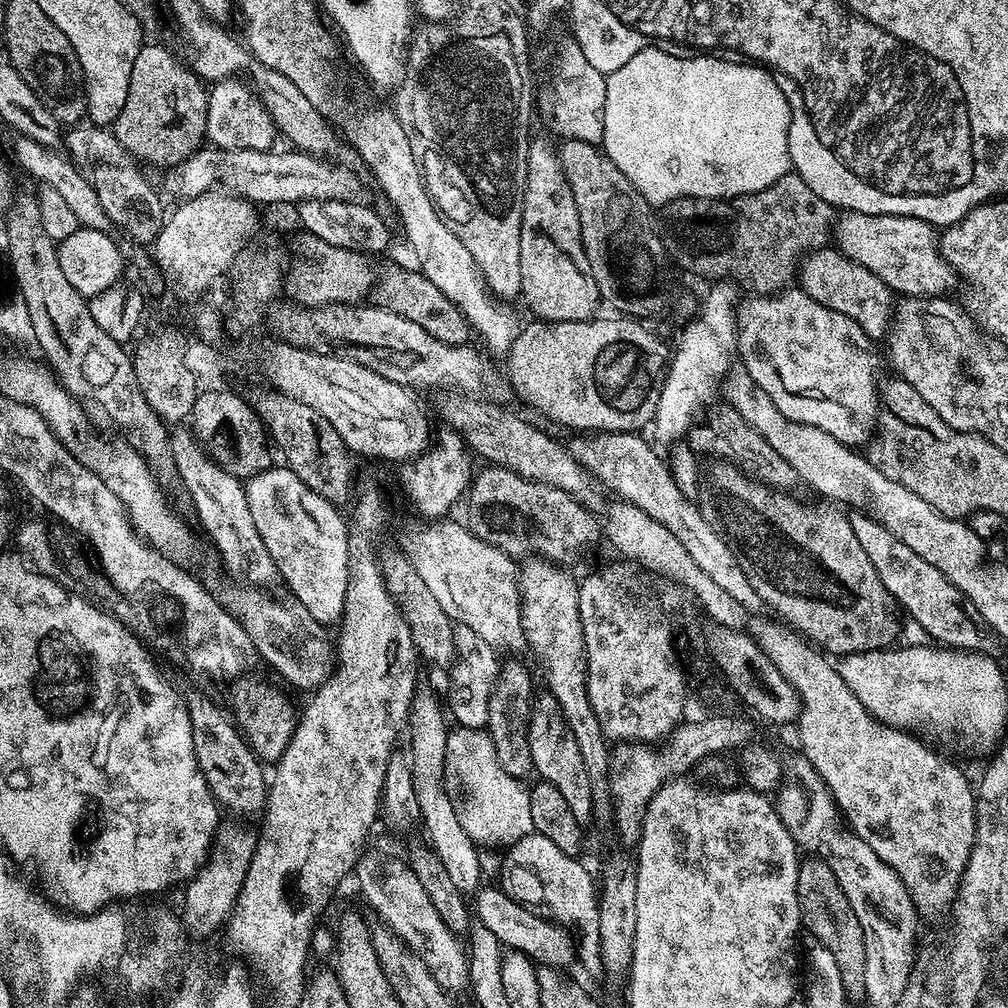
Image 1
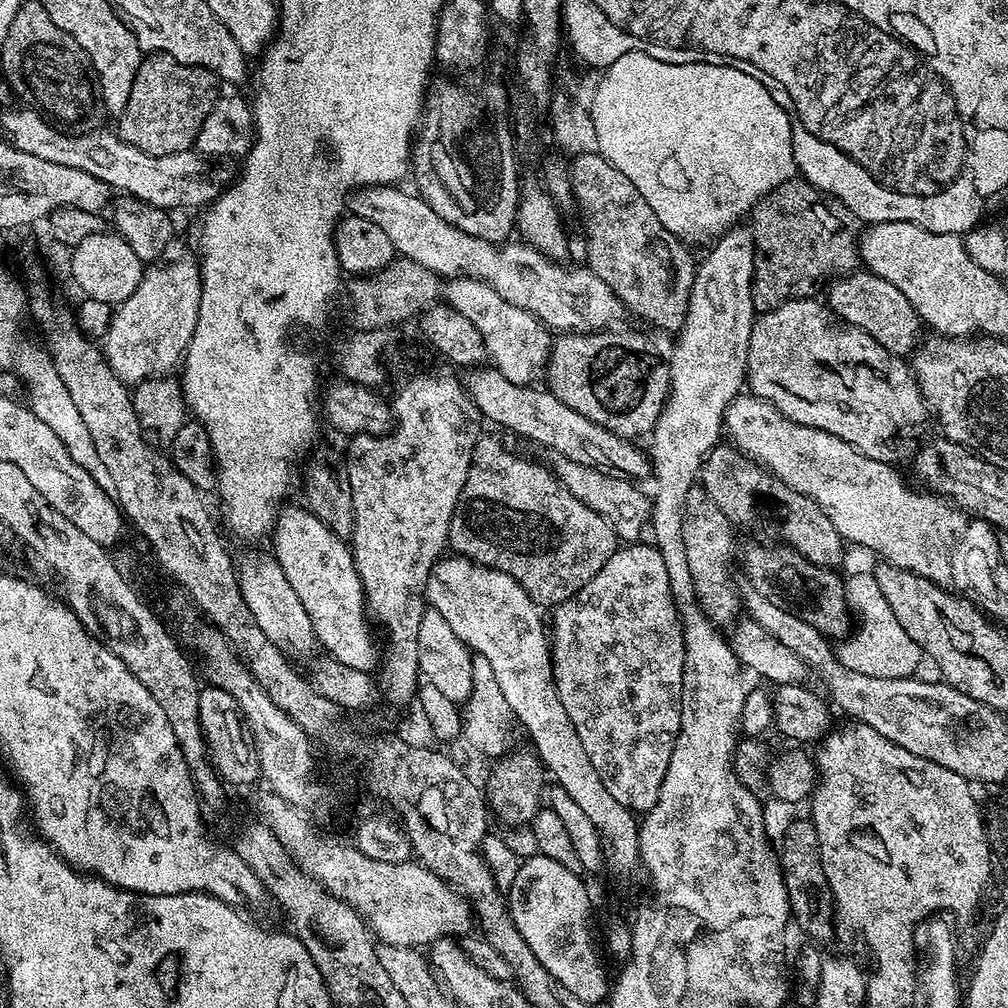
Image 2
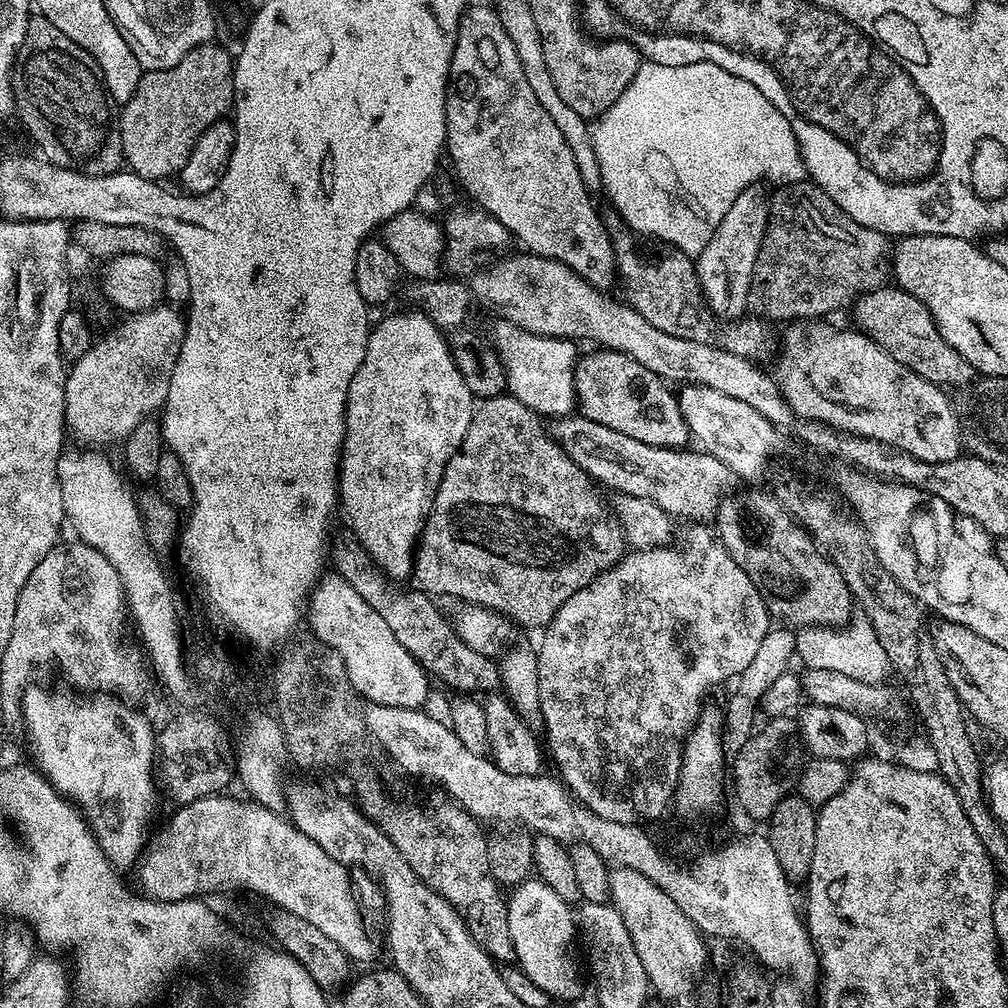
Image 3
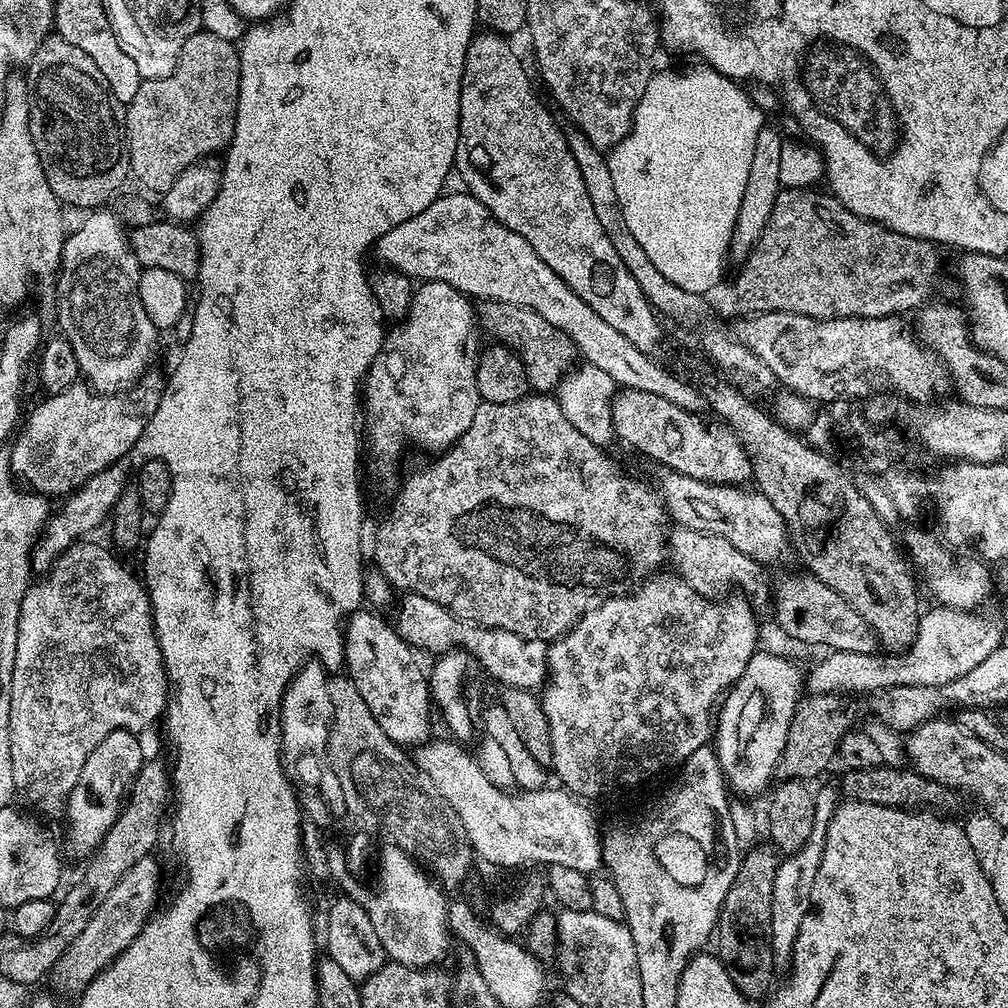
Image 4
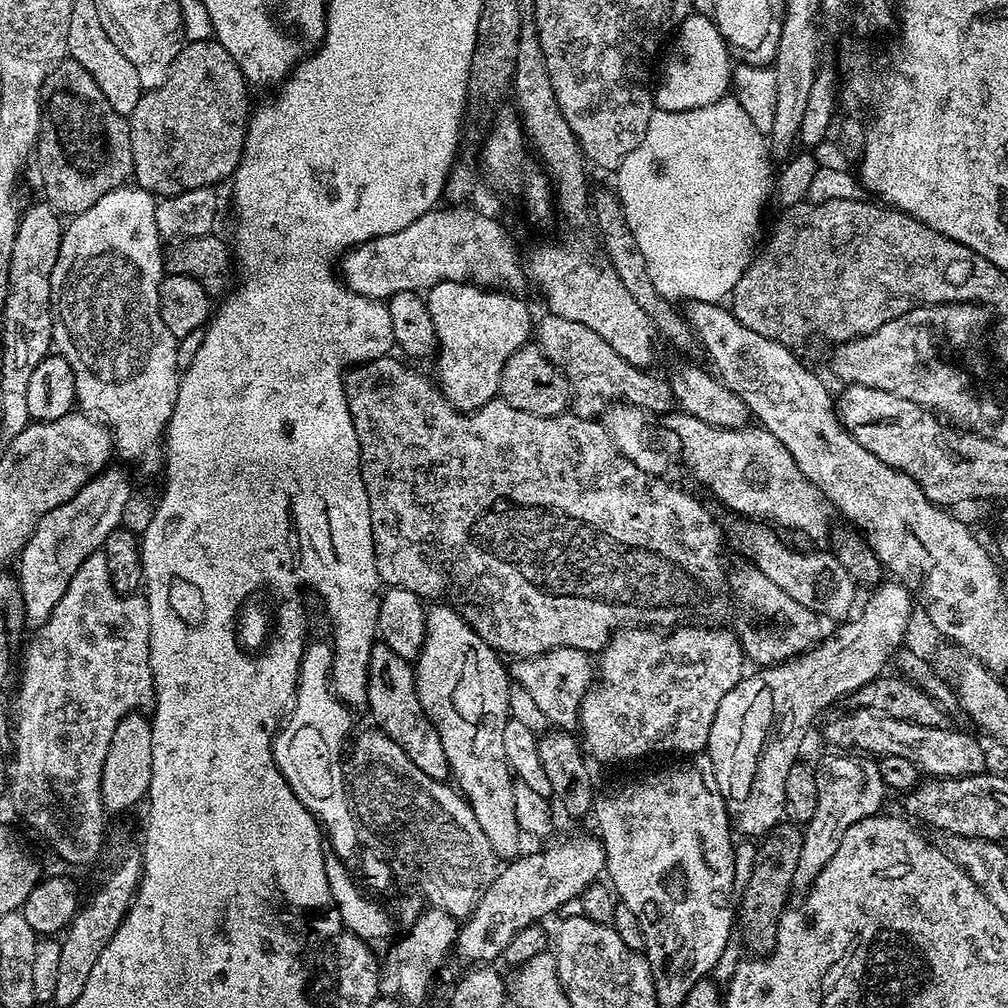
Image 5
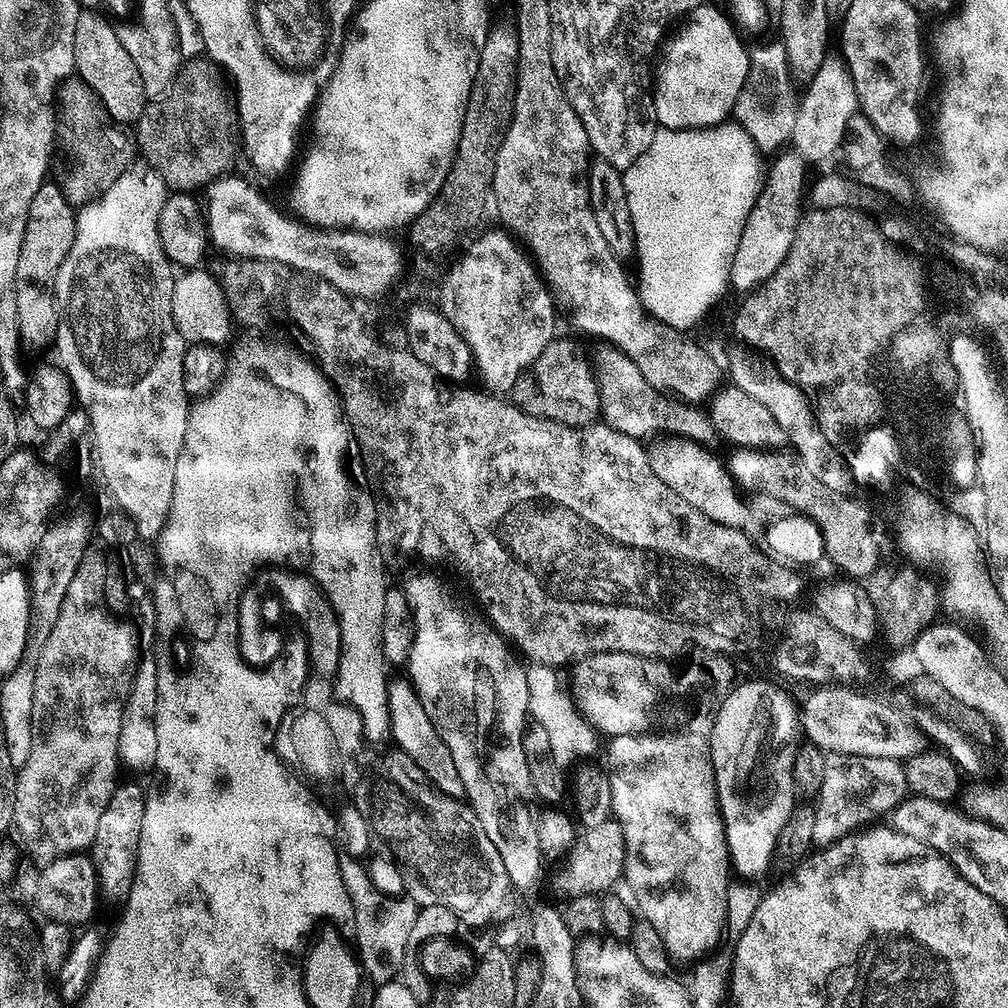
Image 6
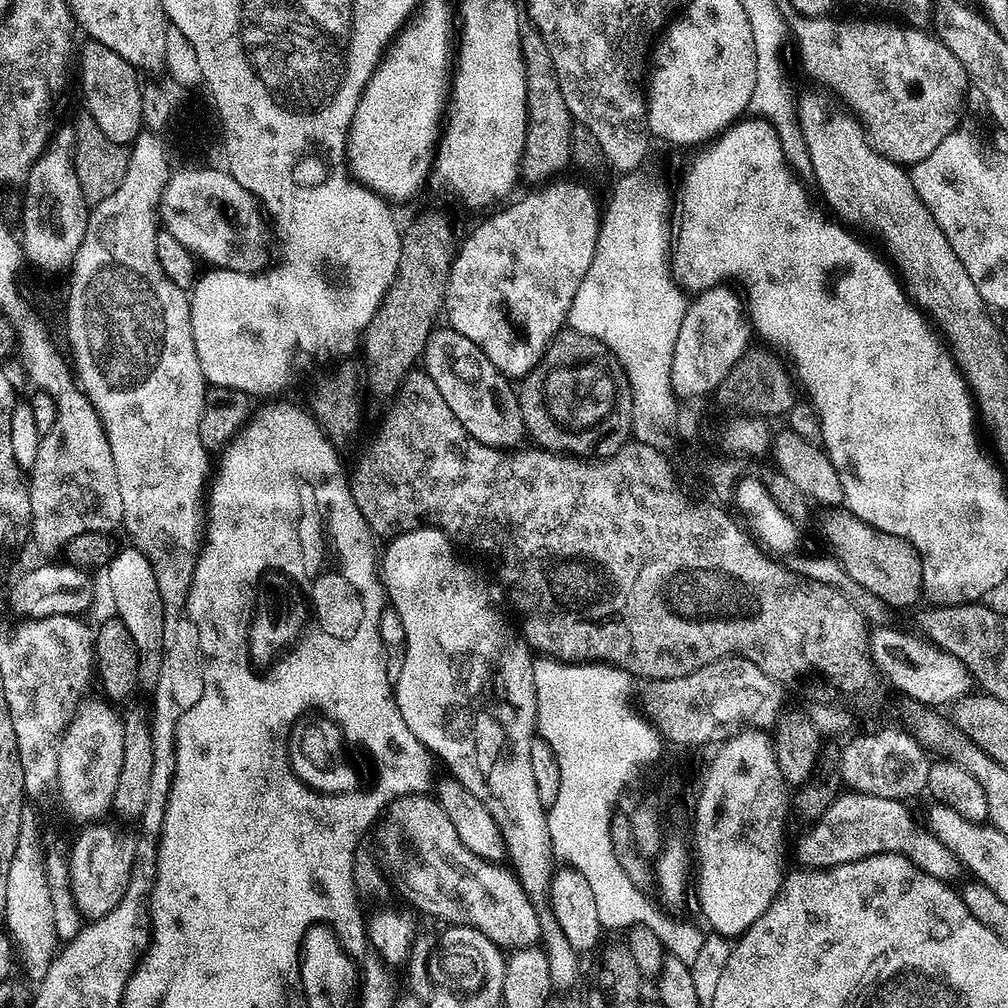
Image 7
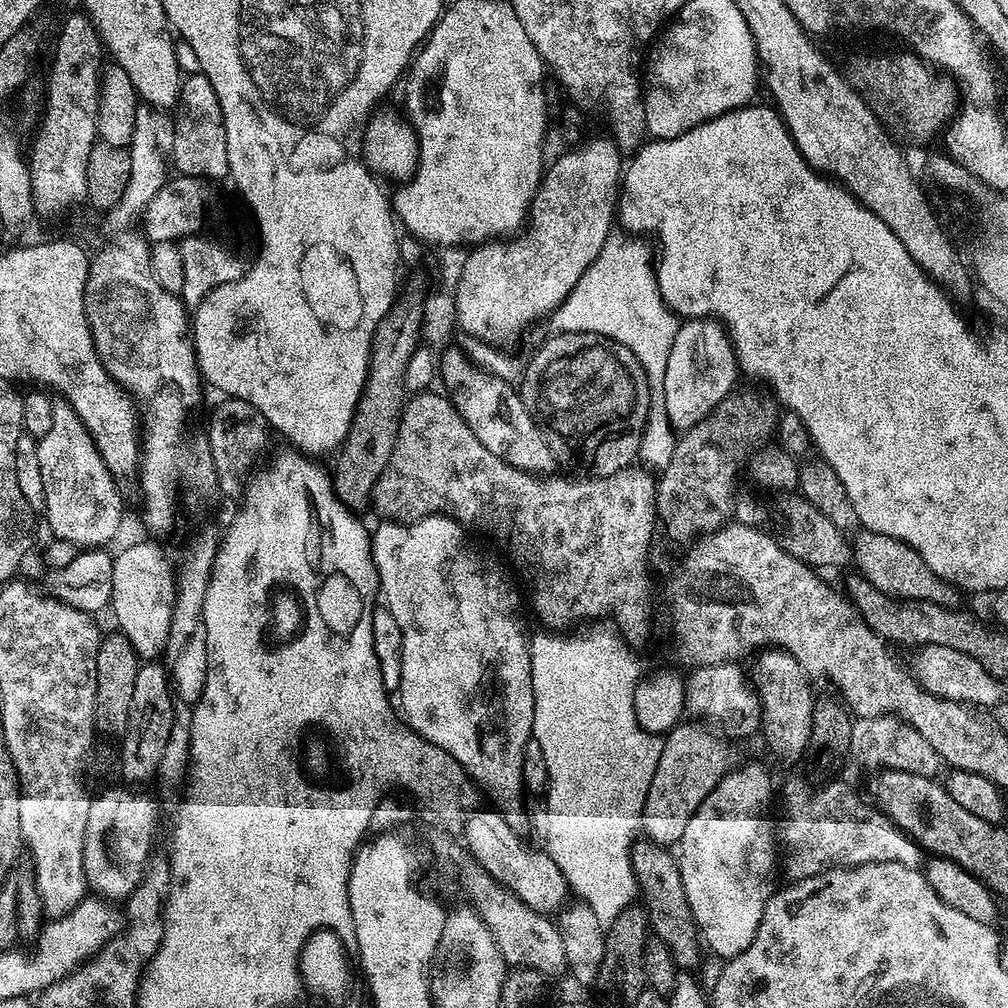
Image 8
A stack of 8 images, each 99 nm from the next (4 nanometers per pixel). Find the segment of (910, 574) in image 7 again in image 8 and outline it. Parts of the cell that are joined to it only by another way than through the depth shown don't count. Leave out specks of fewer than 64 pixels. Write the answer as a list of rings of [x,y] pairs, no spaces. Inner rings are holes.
[[[867,530],[857,531],[856,534],[856,540],[854,538],[851,541],[855,571],[882,590],[882,594],[893,596],[895,600],[929,600],[944,608],[956,608],[959,605],[961,593],[938,578],[934,570],[922,562],[922,554],[918,554],[906,542]]]

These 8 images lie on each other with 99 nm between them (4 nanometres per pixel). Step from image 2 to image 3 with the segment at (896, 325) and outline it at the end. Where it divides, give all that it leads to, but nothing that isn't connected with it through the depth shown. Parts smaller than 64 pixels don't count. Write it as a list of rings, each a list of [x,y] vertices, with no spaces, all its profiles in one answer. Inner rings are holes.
[[[895,286],[875,288],[859,296],[851,305],[851,312],[859,331],[871,336],[872,341],[890,354],[890,358],[898,358],[902,366],[914,370],[914,374],[926,378],[931,384],[963,389],[973,383],[974,370],[970,362],[966,362],[946,338],[942,338],[930,310],[926,310],[924,303],[914,298],[914,294]]]

